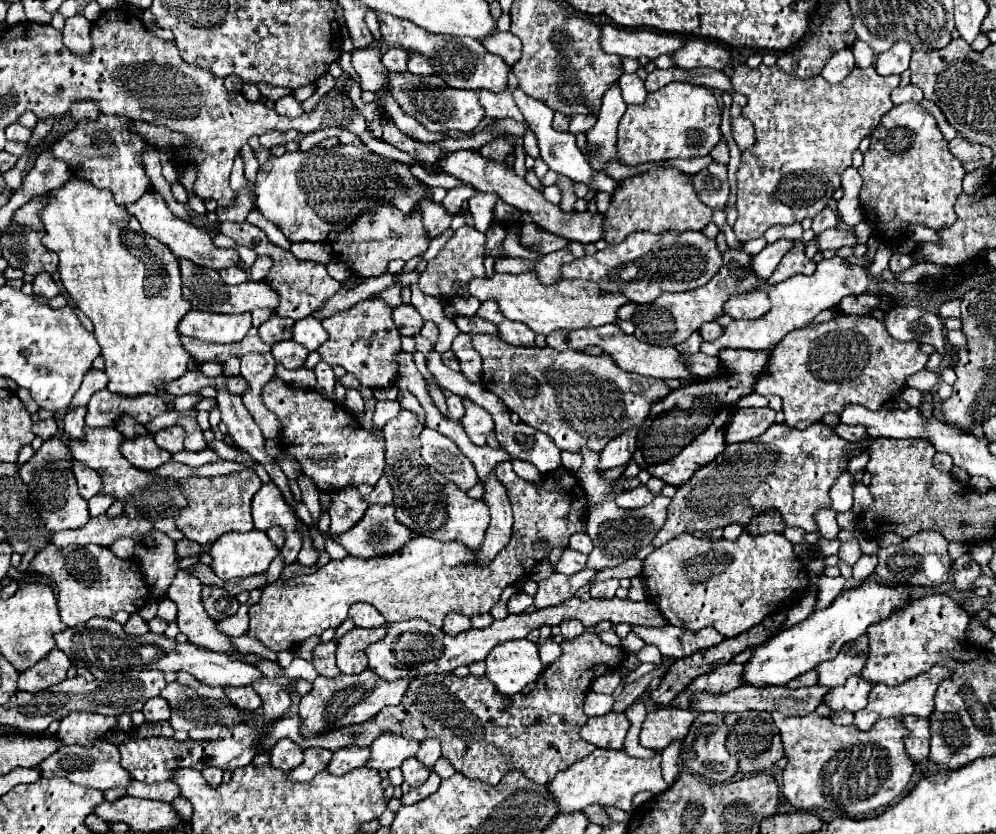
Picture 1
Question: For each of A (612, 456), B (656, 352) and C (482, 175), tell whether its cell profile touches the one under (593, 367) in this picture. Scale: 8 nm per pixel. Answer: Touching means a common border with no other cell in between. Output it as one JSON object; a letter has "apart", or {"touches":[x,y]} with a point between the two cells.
{"A":{"touches":[616,437]},"B":{"touches":[629,371]},"C":"apart"}

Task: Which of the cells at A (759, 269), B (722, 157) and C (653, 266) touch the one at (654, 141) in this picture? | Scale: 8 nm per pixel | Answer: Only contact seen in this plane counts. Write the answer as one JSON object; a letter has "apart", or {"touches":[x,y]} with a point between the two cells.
{"A":"apart","B":{"touches":[715,145]},"C":"apart"}

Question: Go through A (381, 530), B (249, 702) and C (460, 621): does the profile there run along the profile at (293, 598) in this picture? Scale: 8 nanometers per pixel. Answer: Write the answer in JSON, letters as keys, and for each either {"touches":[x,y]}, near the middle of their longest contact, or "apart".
{"A":{"touches":[383,555]},"B":"apart","C":{"touches":[452,612]}}

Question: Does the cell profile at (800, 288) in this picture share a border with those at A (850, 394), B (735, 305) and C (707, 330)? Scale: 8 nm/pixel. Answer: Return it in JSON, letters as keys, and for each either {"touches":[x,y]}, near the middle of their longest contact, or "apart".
{"A":{"touches":[787,335]},"B":{"touches":[762,314]},"C":{"touches":[716,338]}}

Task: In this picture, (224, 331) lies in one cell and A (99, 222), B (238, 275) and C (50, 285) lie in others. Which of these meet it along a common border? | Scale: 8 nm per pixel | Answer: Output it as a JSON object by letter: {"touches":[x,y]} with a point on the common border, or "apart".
{"A":{"touches":[180,320]},"B":"apart","C":"apart"}

